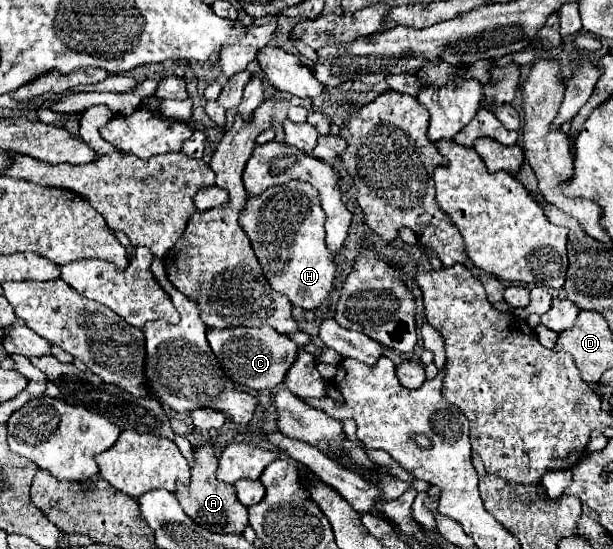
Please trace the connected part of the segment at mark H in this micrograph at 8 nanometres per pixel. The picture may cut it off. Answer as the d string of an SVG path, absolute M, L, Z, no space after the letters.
M291 180L289 184L283 184L283 186L271 186L263 194L247 196L247 204L239 216L239 226L251 240L253 252L257 254L257 260L269 284L277 292L285 294L293 306L313 310L313 308L319 308L327 300L333 288L337 264L325 242L325 212L321 210L321 198L315 186L301 180Z

